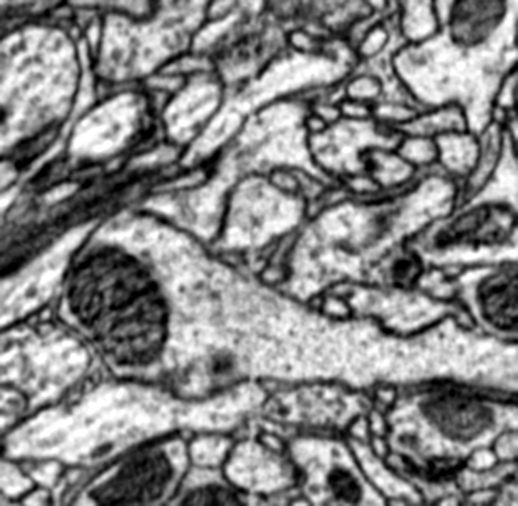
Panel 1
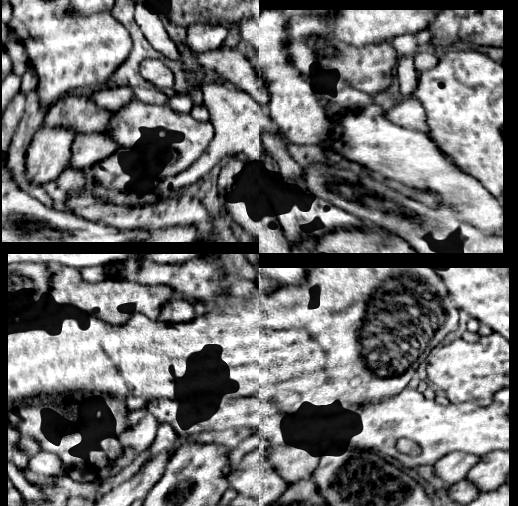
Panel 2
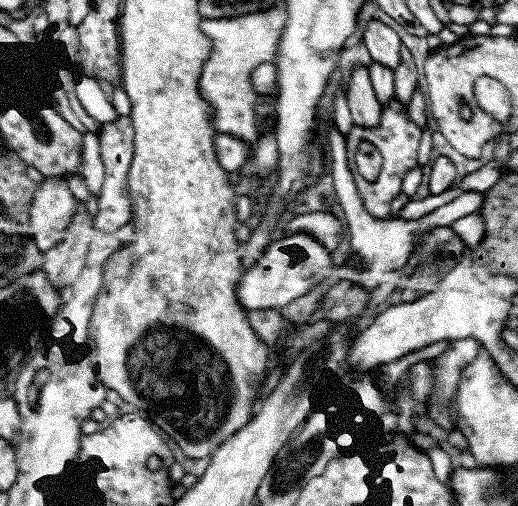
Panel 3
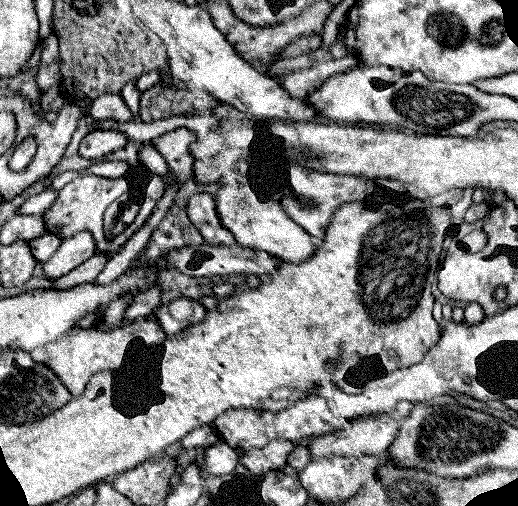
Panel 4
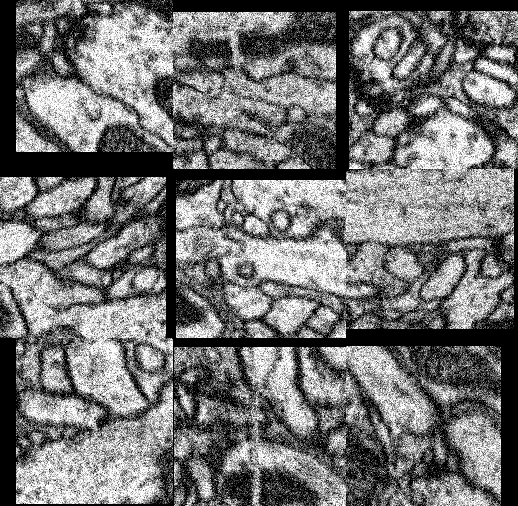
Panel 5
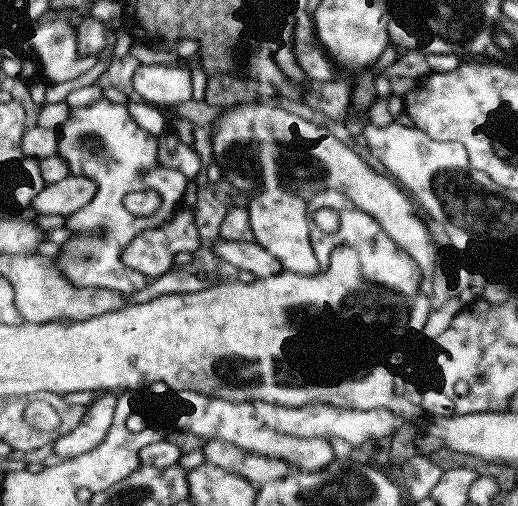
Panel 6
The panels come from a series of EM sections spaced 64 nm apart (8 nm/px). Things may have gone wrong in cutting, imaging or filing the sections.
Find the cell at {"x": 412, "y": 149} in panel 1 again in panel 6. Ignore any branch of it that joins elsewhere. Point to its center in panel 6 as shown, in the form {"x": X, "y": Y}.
{"x": 53, "y": 169}

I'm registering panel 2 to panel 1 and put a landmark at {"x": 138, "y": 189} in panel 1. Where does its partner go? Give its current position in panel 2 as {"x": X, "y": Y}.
{"x": 344, "y": 197}

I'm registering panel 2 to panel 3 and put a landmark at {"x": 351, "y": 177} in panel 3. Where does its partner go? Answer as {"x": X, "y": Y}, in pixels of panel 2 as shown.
{"x": 184, "y": 172}

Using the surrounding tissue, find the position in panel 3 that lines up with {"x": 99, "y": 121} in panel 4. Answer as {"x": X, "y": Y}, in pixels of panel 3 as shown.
{"x": 460, "y": 184}

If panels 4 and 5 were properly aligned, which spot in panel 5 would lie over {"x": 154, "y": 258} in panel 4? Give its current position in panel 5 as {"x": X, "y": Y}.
{"x": 149, "y": 223}

